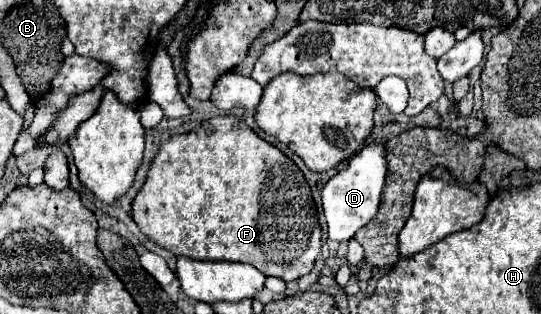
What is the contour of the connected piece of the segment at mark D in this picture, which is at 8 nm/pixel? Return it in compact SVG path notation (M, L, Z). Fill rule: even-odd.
M368 141L344 163L334 177L322 189L322 209L328 223L328 239L332 241L350 241L358 229L362 229L368 221L372 221L380 209L380 197L384 189L384 181L388 175L386 161L386 143L384 141Z

